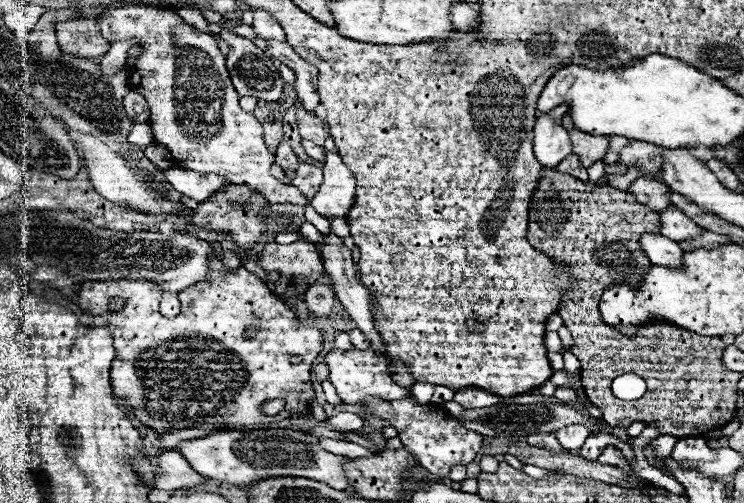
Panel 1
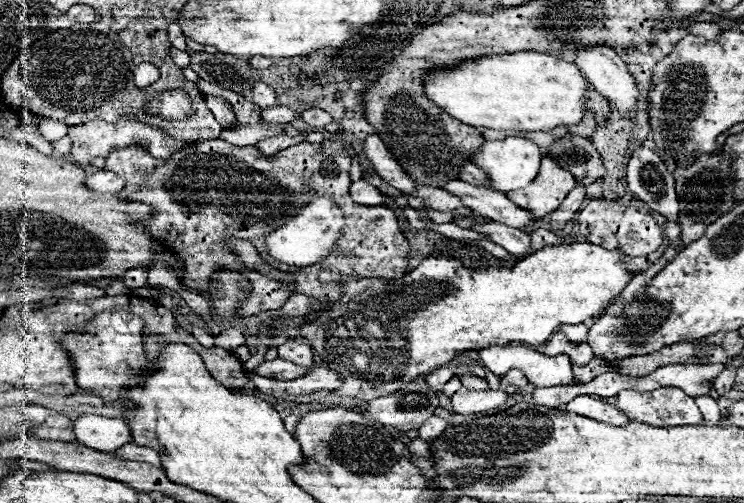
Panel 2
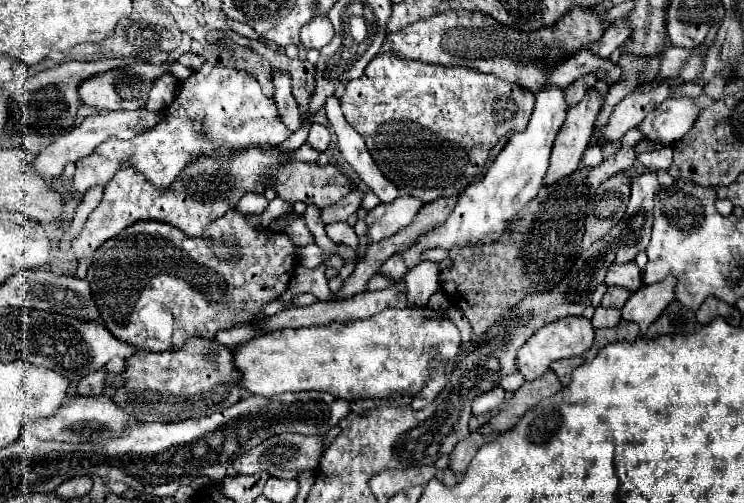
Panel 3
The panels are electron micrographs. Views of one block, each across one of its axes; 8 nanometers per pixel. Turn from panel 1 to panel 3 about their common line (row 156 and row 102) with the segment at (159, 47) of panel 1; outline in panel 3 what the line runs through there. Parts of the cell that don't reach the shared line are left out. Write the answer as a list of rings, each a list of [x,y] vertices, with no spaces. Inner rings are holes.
[[[204,64],[194,76],[182,82],[176,100],[166,108],[166,116],[160,124],[126,142],[108,138],[90,156],[76,162],[72,192],[82,198],[92,186],[106,186],[124,162],[132,162],[132,166],[154,186],[166,188],[192,160],[200,156],[224,158],[246,146],[278,146],[286,142],[290,134],[292,132],[288,132],[276,116],[274,100],[262,92],[252,74],[246,70]]]

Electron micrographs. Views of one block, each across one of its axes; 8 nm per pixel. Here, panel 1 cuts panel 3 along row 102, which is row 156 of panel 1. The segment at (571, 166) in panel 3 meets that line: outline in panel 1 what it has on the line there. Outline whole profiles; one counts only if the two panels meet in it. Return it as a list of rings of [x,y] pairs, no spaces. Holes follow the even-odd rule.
[[[566,114],[566,116],[562,118],[562,126],[564,126],[564,128],[568,130],[568,134],[570,134],[572,154],[576,154],[576,156],[580,158],[580,164],[582,164],[584,168],[588,168],[588,166],[592,166],[594,162],[598,162],[598,160],[604,158],[604,154],[606,154],[606,150],[608,150],[608,140],[610,140],[608,136],[588,136],[588,134],[576,130],[576,128],[572,126],[570,114]]]

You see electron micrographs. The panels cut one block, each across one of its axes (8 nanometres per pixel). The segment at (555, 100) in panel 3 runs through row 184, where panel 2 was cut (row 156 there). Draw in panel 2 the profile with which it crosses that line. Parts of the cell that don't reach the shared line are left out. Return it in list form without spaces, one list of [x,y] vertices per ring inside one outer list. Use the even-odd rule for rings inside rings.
[[[508,136],[504,140],[492,140],[492,142],[486,140],[484,146],[480,146],[476,154],[472,154],[472,164],[476,164],[486,172],[490,186],[498,192],[510,192],[510,190],[528,186],[540,170],[540,160],[542,160],[542,154],[538,146],[532,140],[526,140],[520,136]]]

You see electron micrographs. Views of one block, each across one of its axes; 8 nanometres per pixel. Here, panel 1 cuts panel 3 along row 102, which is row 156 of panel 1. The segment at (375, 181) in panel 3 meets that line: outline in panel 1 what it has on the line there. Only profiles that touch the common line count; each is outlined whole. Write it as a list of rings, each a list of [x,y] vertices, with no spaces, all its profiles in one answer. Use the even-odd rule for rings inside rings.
[[[326,152],[324,162],[324,182],[318,190],[318,194],[312,200],[312,206],[316,212],[320,212],[326,218],[344,218],[348,210],[354,204],[354,176],[344,166],[342,158],[336,152]]]

